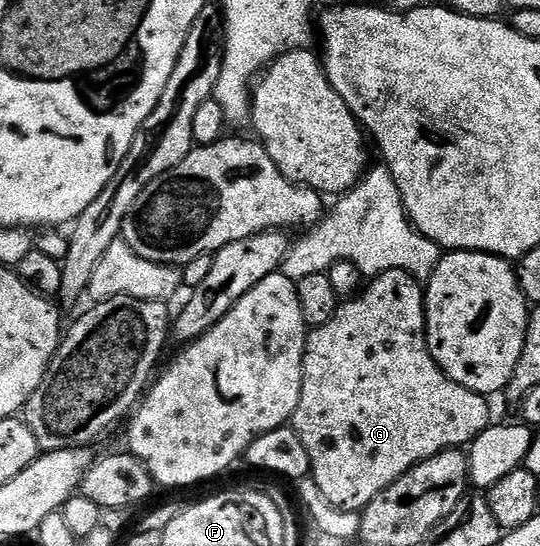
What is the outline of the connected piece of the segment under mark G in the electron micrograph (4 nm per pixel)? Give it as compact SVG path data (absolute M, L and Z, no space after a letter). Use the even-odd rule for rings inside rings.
M397 269L383 272L380 276L374 277L371 284L356 300L340 303L339 309L325 322L325 326L314 329L307 337L307 353L303 359L303 385L301 386L301 398L297 402L297 410L293 417L293 427L297 438L301 438L301 446L309 454L311 463L310 479L315 480L314 491L319 492L325 502L329 502L335 508L340 508L345 512L362 513L363 509L377 498L397 478L401 478L413 466L433 458L450 448L463 448L470 445L472 440L479 437L483 431L492 423L491 408L488 397L471 392L465 386L453 382L437 366L437 362L431 356L431 351L427 345L427 315L423 305L425 288L420 281L409 275L408 272L399 272Z

